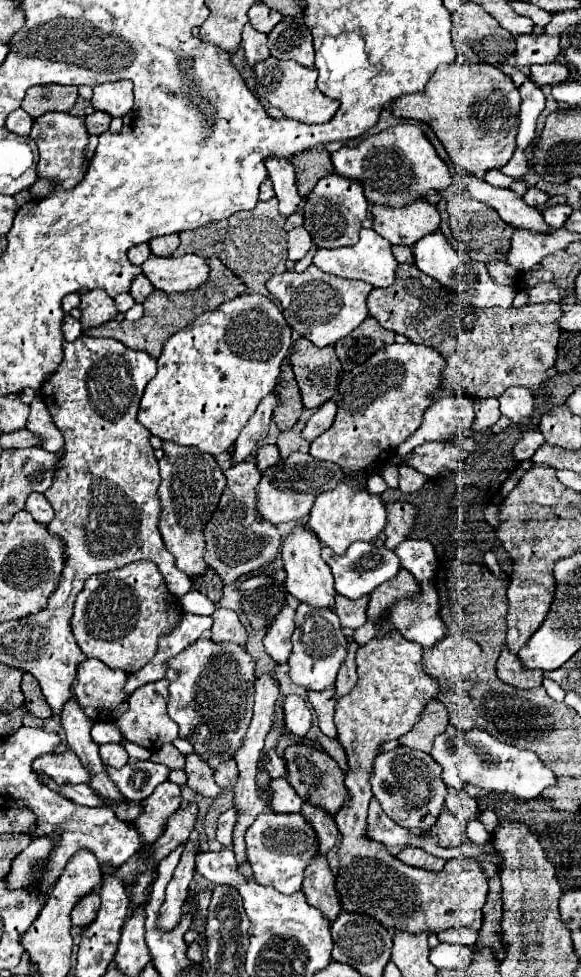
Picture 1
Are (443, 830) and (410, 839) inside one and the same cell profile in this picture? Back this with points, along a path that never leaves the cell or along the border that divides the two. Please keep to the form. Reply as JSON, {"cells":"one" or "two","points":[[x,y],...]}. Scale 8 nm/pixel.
{"cells":"two","points":[[428,832],[437,838],[437,843],[441,845],[441,847],[460,848]]}

